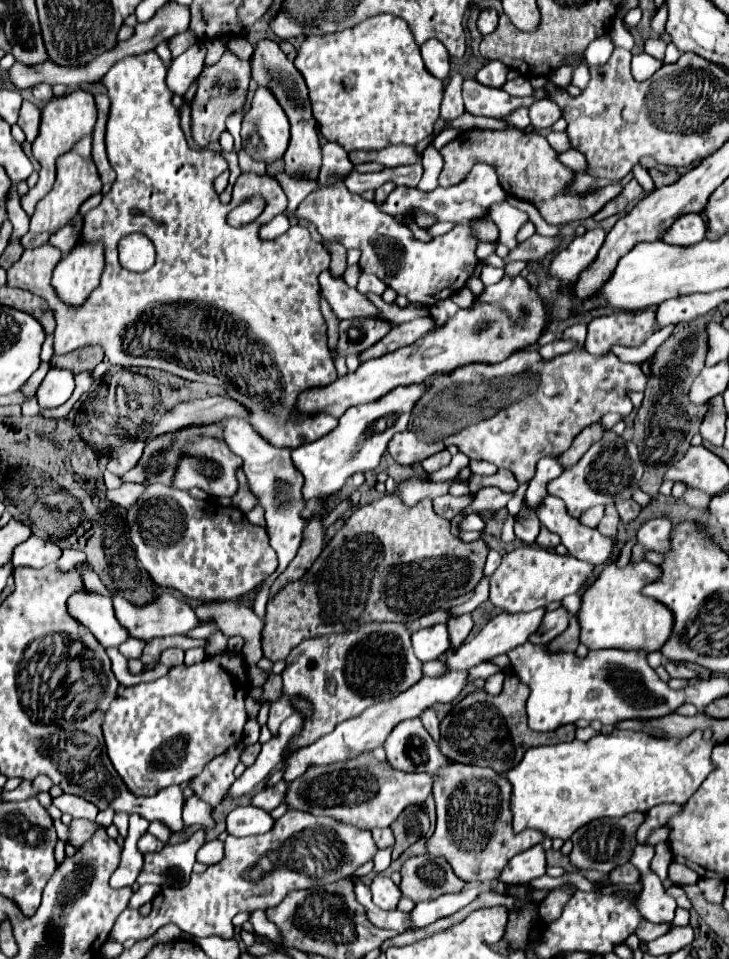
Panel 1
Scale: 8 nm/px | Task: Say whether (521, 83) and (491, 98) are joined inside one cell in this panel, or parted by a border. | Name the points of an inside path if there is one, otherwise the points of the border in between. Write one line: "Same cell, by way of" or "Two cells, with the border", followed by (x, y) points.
Two cells, with the border (503, 88), (507, 93), (510, 93), (511, 95), (517, 97), (523, 98), (534, 96)

